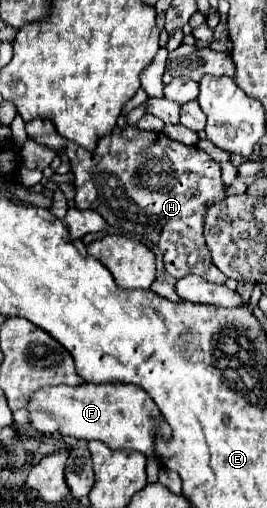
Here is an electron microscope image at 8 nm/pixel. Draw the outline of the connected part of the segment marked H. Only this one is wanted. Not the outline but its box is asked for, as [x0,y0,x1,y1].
[26,118,226,284]

